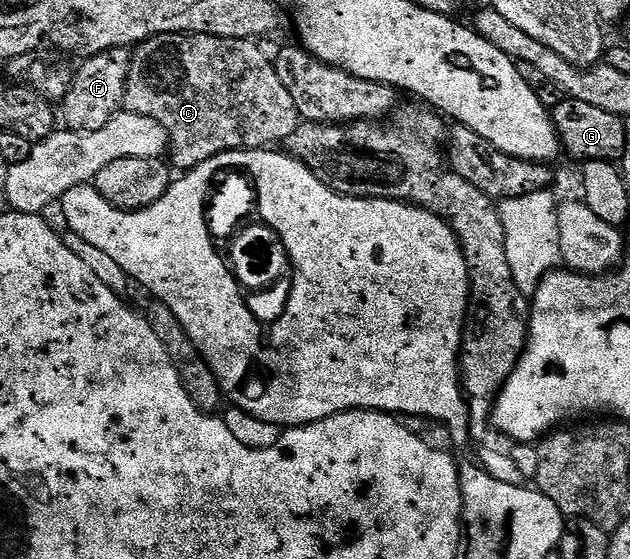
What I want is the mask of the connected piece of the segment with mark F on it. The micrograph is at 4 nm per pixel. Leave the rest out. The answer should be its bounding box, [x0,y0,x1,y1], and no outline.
[62,49,132,133]

